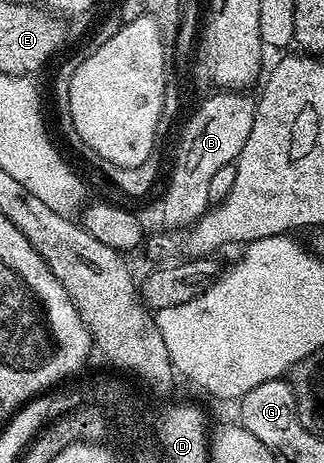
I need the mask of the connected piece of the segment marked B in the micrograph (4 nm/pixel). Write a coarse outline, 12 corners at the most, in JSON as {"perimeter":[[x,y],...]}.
{"perimeter":[[255,96],[186,119],[162,199],[170,229],[211,206],[212,177],[252,133]]}

